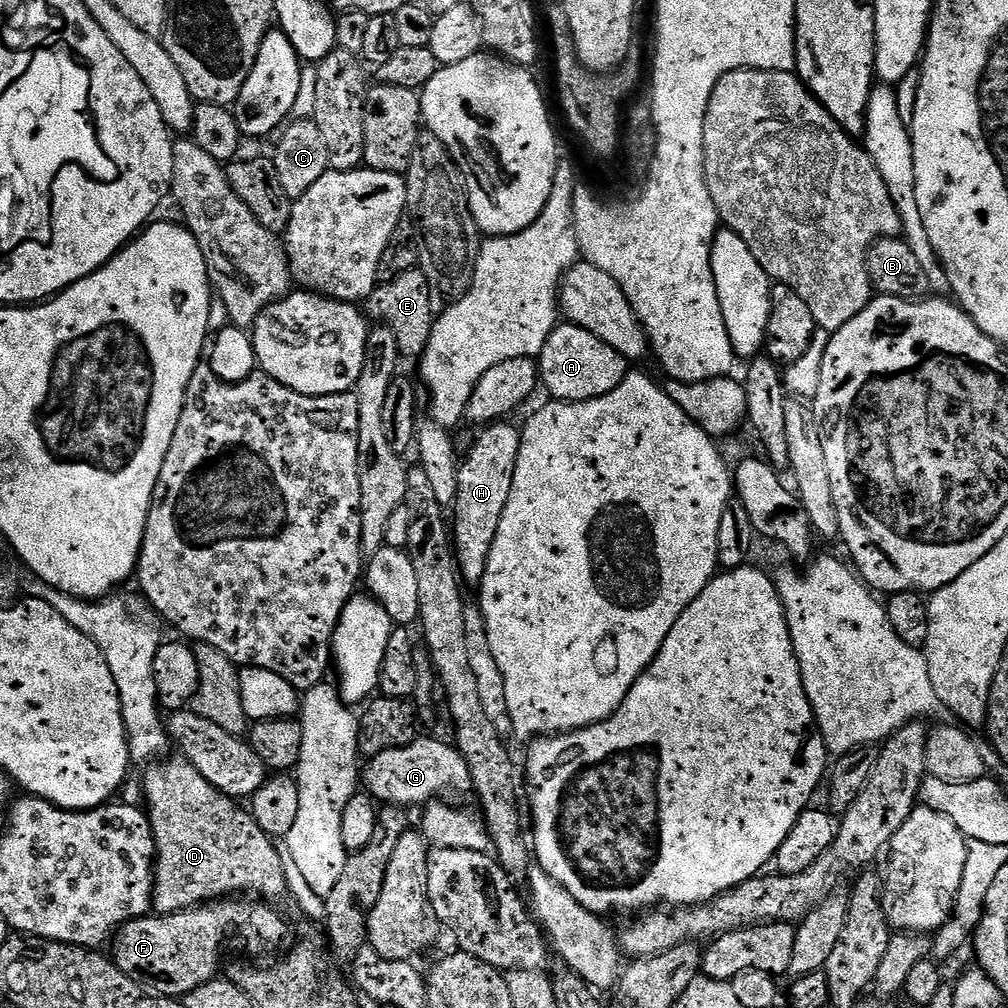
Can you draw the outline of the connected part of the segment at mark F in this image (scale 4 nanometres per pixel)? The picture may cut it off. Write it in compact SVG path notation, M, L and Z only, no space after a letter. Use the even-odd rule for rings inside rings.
M225 898L181 912L139 916L117 931L110 944L111 959L134 982L158 990L158 994L182 998L219 973L220 955L232 928L252 952L283 942L284 920L268 904L256 898Z

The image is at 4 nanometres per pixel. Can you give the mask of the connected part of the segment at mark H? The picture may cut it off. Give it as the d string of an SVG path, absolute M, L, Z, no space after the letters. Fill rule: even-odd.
M512 422L489 424L477 438L468 457L463 457L456 477L456 528L454 527L454 547L456 564L460 567L460 575L465 585L479 585L486 574L486 566L490 558L490 550L494 546L494 538L498 534L498 522L502 522L502 510L506 510L506 502L510 502L510 490L514 486L514 466L518 466L518 450L520 449L521 429Z

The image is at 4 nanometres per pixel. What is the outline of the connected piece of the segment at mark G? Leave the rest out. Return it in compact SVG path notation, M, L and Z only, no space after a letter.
M417 738L404 748L382 750L377 756L367 761L368 765L362 768L362 784L366 787L367 795L384 806L427 806L437 798L444 798L447 792L472 792L470 770L466 766L466 758L451 743L443 744L440 740L423 740Z

